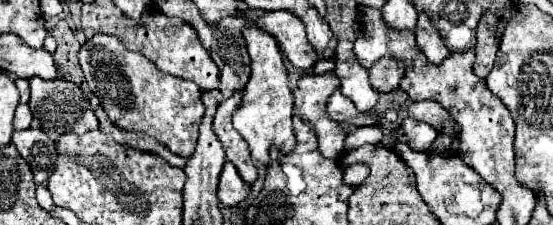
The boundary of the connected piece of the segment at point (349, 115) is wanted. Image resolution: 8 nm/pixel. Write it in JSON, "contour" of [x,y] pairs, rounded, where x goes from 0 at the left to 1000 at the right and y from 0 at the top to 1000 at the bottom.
{"contour":[[[615,391],[604,400],[604,418],[593,444],[593,516],[608,542],[633,542],[640,560],[680,560],[687,542],[687,516],[680,498],[673,507],[651,507],[644,498],[644,471],[633,436],[615,418]]]}

